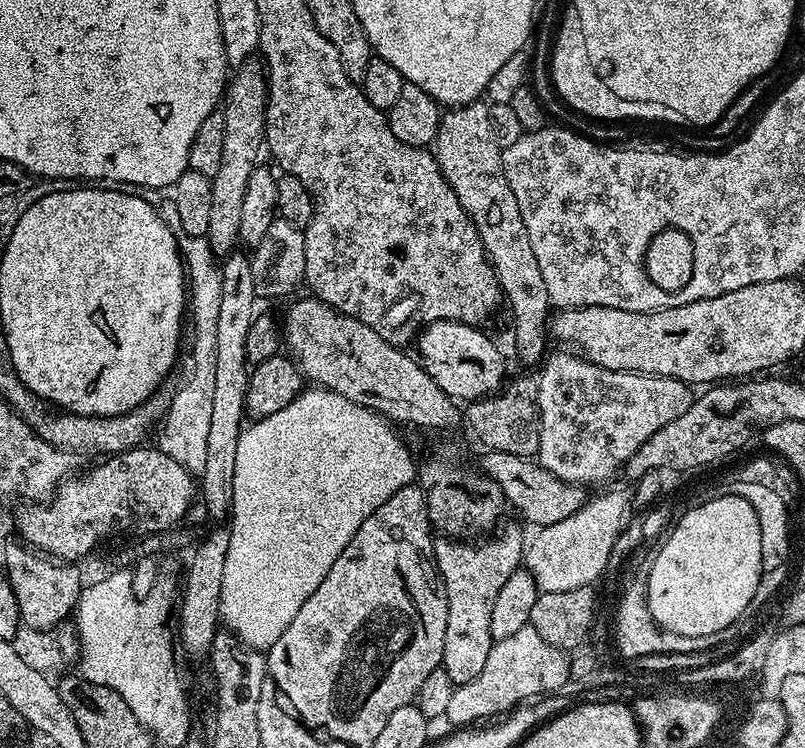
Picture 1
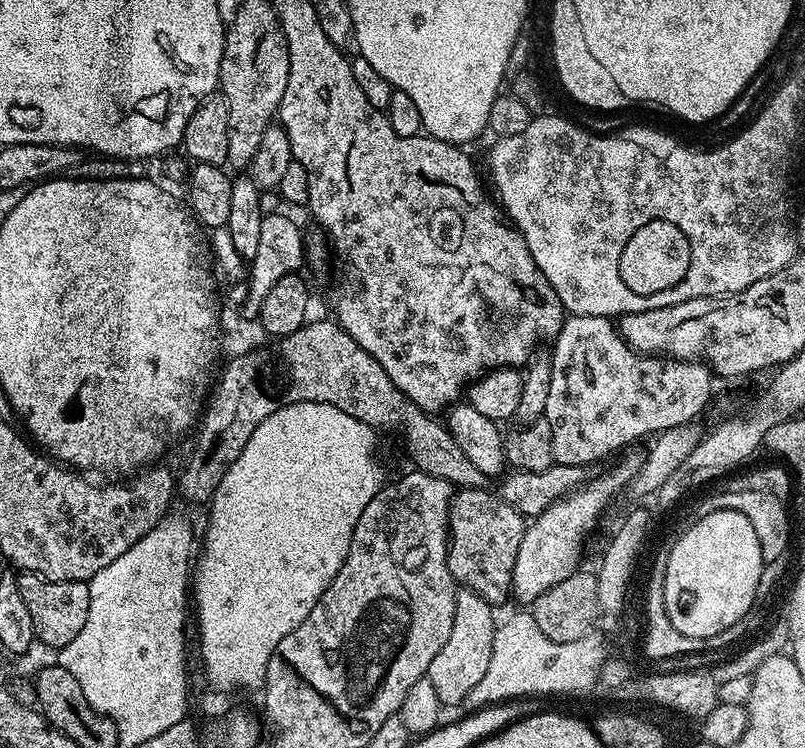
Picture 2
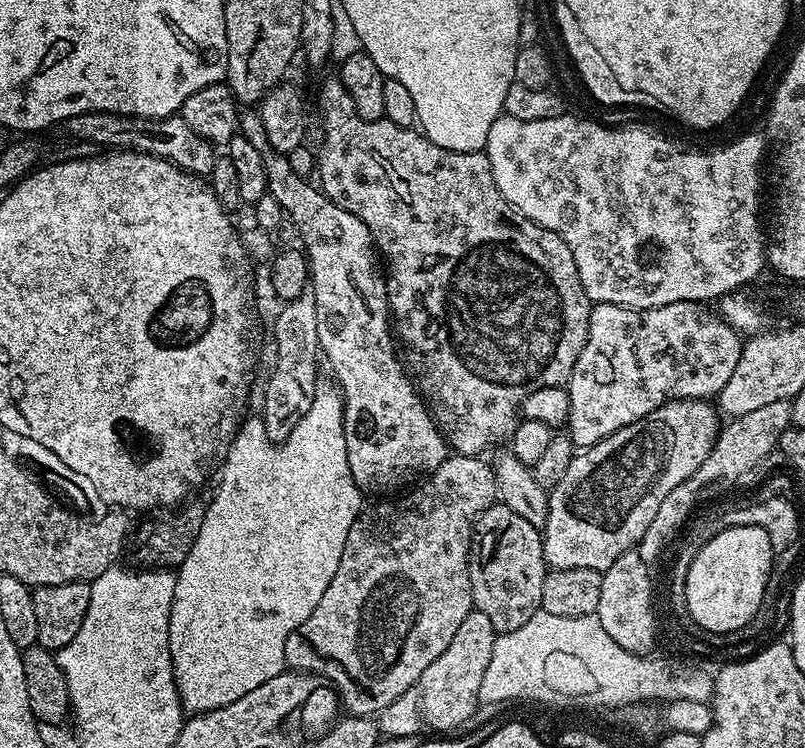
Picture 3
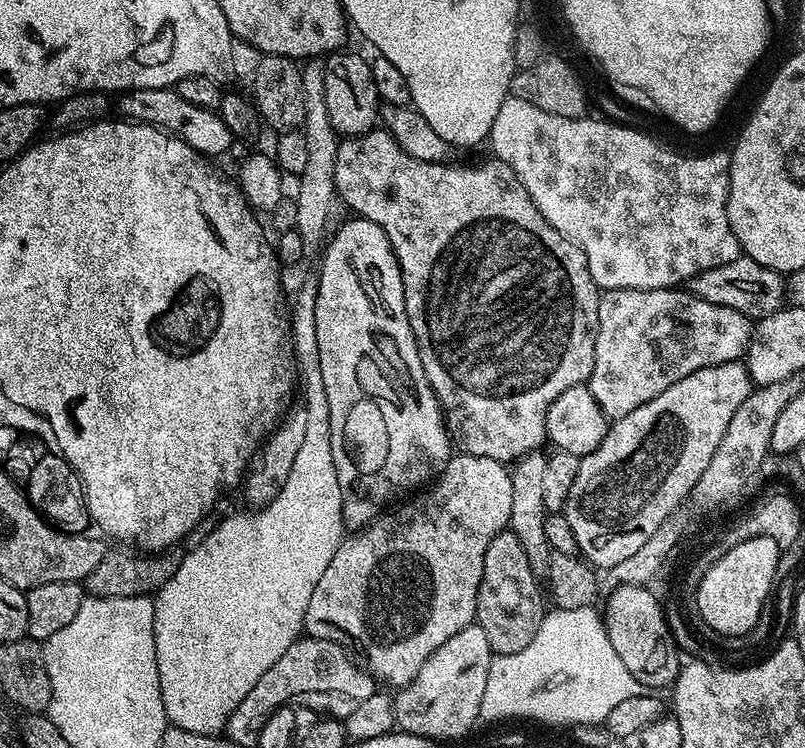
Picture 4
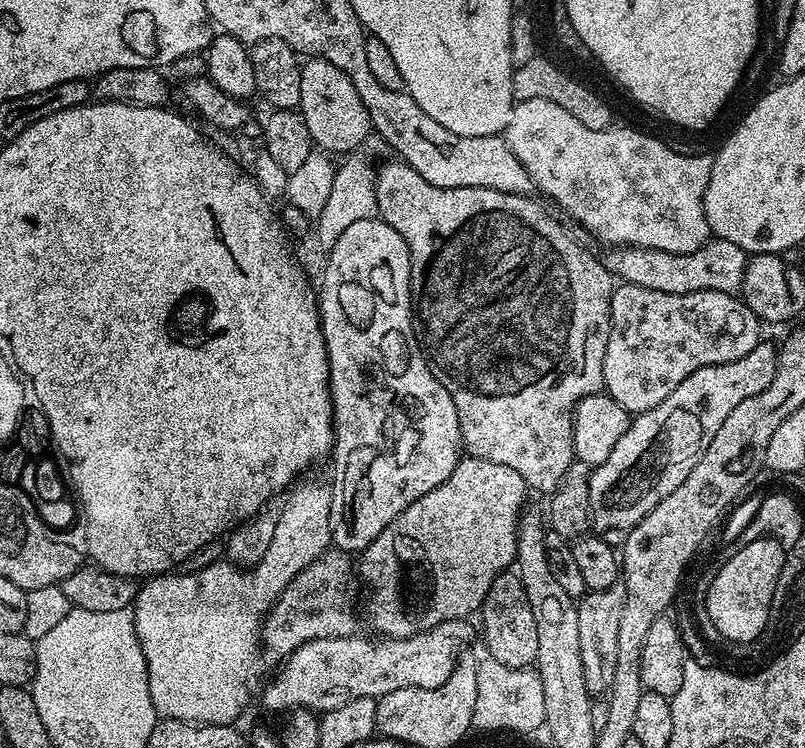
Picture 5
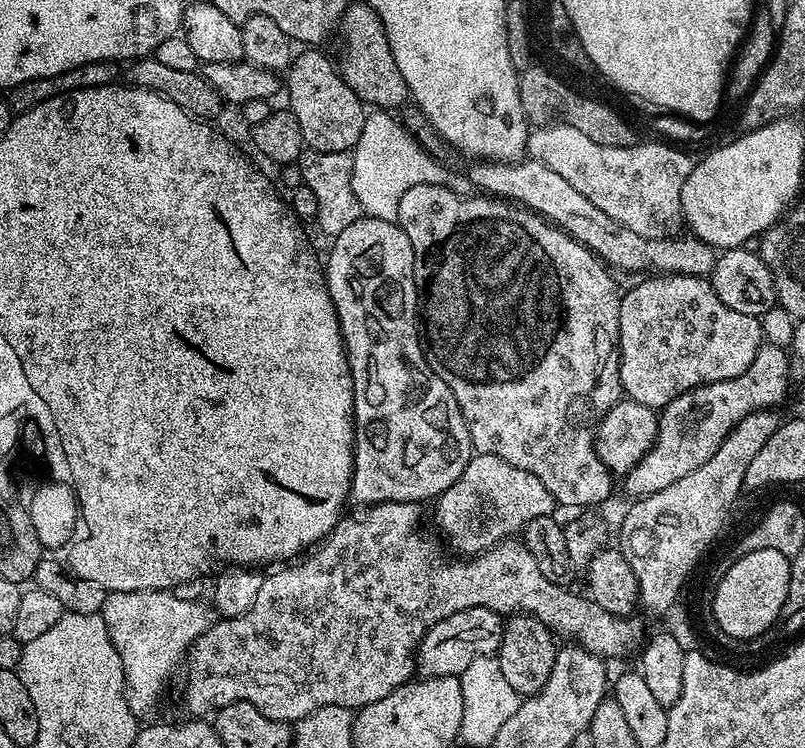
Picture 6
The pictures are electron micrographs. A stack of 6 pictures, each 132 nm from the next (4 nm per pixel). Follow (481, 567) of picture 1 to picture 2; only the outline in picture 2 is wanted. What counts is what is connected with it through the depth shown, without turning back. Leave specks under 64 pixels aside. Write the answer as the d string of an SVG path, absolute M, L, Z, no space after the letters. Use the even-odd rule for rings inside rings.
M461 587L457 591L454 602L454 630L450 630L450 638L446 638L446 646L442 646L438 654L434 654L434 662L430 662L426 677L430 686L434 686L441 705L463 705L466 694L470 694L470 690L474 690L474 686L478 686L478 682L482 682L482 677L486 675L486 669L490 666L490 650L494 646L494 634L498 627L497 617L492 617L492 612L494 612L493 605L488 604L468 587Z

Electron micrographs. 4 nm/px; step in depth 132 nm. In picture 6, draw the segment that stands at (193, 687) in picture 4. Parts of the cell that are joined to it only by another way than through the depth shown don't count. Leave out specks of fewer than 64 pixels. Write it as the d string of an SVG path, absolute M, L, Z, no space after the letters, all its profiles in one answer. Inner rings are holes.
M138 590L110 592L104 598L100 615L104 617L106 630L110 630L110 642L114 642L114 650L118 650L122 662L126 706L130 706L138 718L151 714L168 684L168 675L179 664L181 667L193 642L214 623L207 603L199 604L176 595L180 594L172 590Z

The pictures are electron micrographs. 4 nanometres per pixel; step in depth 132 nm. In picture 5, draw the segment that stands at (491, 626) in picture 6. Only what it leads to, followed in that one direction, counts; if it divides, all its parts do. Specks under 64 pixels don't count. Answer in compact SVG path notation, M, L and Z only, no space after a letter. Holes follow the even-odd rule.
M467 619L447 620L401 640L366 640L361 634L311 640L281 663L284 665L276 677L265 686L260 704L268 712L311 708L323 714L354 698L379 698L403 688L437 688L450 678L458 657L465 651L464 644L472 640L468 623Z

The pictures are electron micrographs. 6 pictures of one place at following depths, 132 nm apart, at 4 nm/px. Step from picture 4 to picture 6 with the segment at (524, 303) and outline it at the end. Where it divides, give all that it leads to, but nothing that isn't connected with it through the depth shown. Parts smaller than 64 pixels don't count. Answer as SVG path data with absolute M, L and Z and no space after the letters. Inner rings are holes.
M420 185L414 186L413 189L407 190L398 205L398 223L400 229L406 234L406 238L410 238L410 246L414 246L414 270L412 276L416 279L416 287L418 292L418 308L422 313L422 343L424 346L424 357L428 359L428 364L434 370L434 374L438 374L438 378L442 378L442 382L446 382L446 386L450 386L450 394L454 394L454 402L458 402L458 410L462 410L462 418L466 422L466 430L470 430L470 442L473 449L479 454L494 454L498 458L502 458L502 462L510 462L510 466L518 466L518 470L530 470L542 482L542 486L546 486L546 490L550 490L550 494L555 498L557 505L563 508L576 508L572 510L588 510L593 506L600 506L604 499L612 492L613 473L609 472L606 465L601 462L596 453L596 442L594 439L594 429L604 415L614 407L622 398L622 389L620 386L620 327L618 326L618 318L620 317L620 297L621 289L616 289L617 277L606 267L604 261L597 258L591 250L579 244L578 241L567 236L560 228L550 223L548 220L537 215L533 211L529 211L521 206L515 206L513 203L505 203L500 198L489 198L484 194L471 194L468 196L460 196L458 193L451 191L449 187L442 185Z

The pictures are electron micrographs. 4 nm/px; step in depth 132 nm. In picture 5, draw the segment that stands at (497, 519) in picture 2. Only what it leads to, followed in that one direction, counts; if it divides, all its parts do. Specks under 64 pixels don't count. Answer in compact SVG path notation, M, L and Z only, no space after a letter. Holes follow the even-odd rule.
M508 575L496 576L484 599L480 611L484 642L489 659L511 669L529 668L535 663L538 654L538 626L519 579Z

